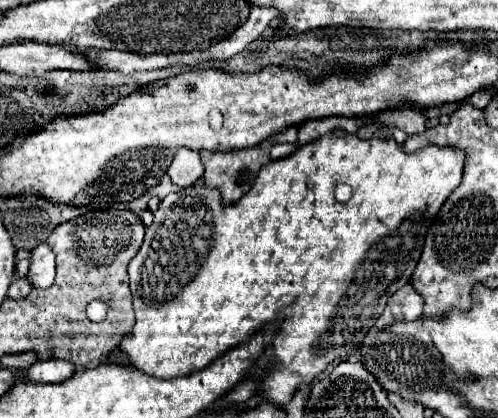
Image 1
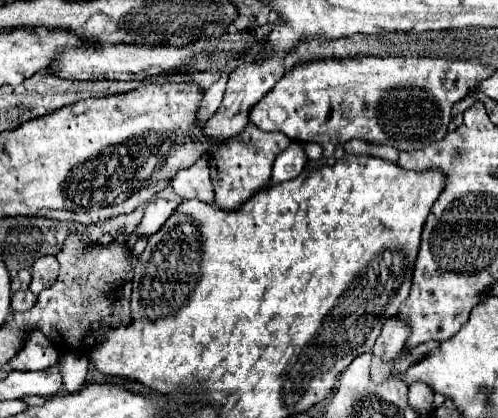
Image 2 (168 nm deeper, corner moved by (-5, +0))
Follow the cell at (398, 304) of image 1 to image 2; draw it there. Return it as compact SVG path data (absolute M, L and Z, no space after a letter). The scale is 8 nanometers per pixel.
M390 316L384 322L382 332L372 348L372 354L374 354L372 376L374 376L374 380L386 380L386 376L390 372L390 366L386 362L396 358L396 354L404 348L404 342L408 336L410 336L410 326L406 326L406 322L402 318Z

